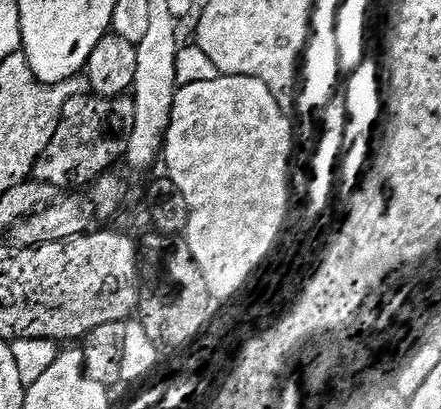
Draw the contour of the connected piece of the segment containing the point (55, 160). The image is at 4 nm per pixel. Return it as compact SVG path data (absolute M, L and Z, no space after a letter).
M91 94L70 97L70 101L66 101L66 106L62 108L62 117L58 121L58 129L54 133L50 145L46 145L46 149L40 155L38 160L39 174L44 174L45 181L52 187L68 187L64 189L87 188L109 169L115 168L112 166L119 159L125 158L130 133L133 129L134 101L131 94L121 95L120 98L111 101L95 98Z

